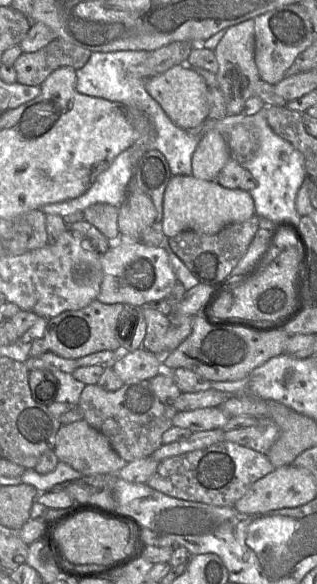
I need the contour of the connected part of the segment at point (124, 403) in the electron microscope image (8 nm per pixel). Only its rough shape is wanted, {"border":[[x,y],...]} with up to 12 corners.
{"border":[[150,380],[85,385],[79,409],[126,462],[162,446],[177,411]]}

